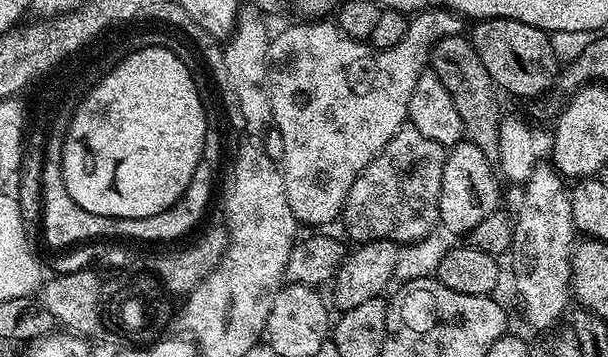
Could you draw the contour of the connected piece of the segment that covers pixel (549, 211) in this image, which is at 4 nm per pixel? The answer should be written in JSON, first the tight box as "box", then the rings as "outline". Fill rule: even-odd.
{"box":[509,164,577,332],"outline":[[[541,164],[529,176],[522,187],[523,203],[519,206],[519,215],[514,215],[513,240],[509,251],[511,274],[515,277],[515,290],[519,293],[519,302],[523,305],[523,318],[535,329],[535,332],[546,332],[558,325],[559,318],[568,313],[573,302],[571,292],[571,252],[575,249],[577,231],[573,224],[571,195],[568,183],[557,173],[554,165]]]}

